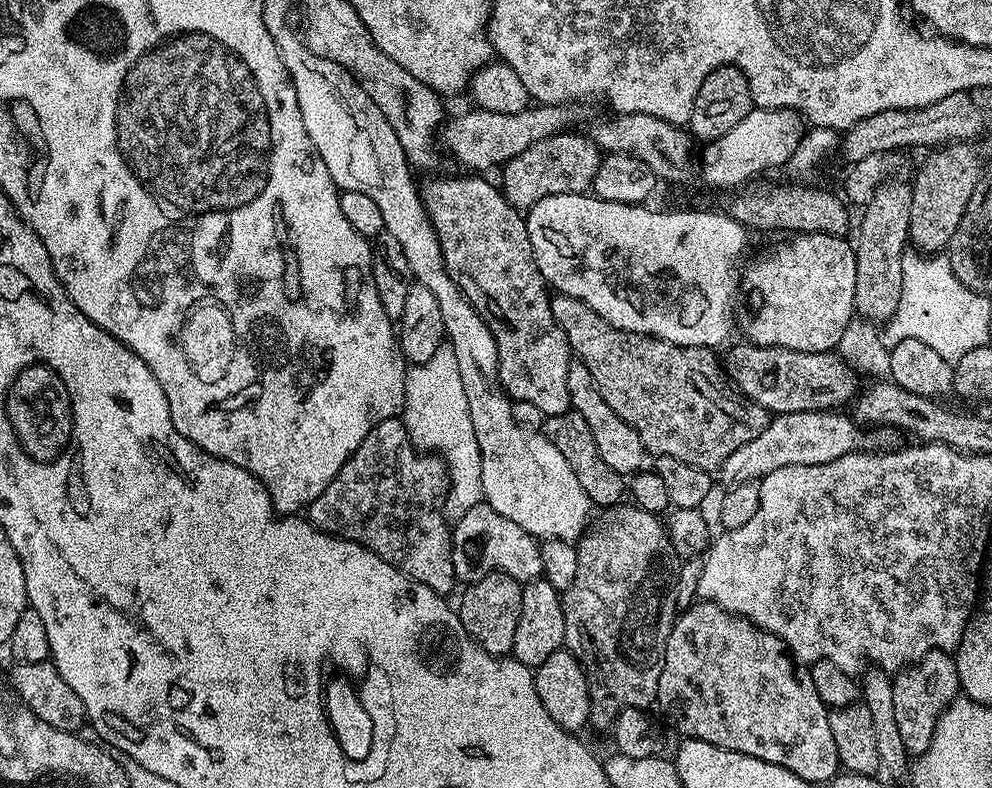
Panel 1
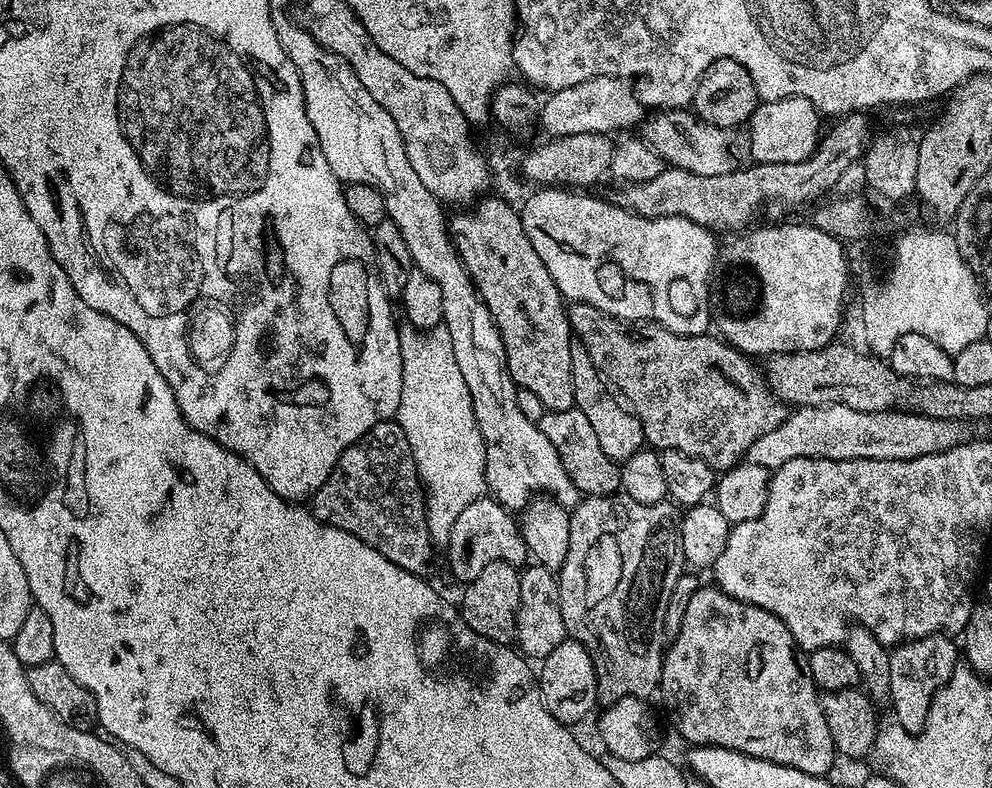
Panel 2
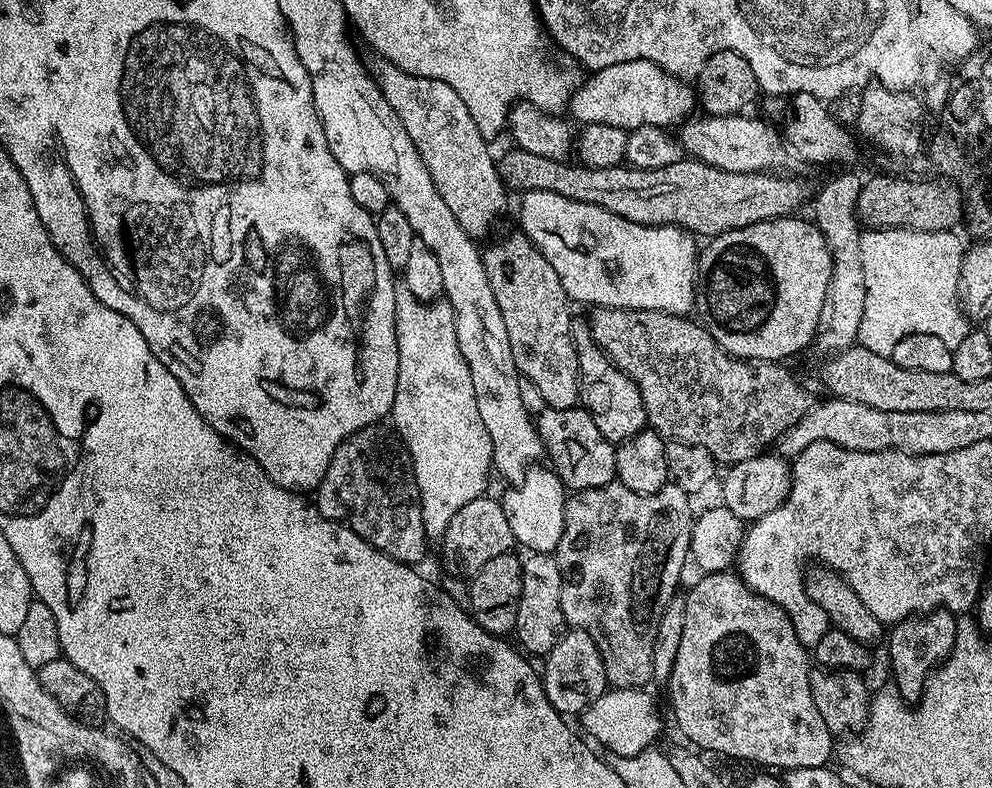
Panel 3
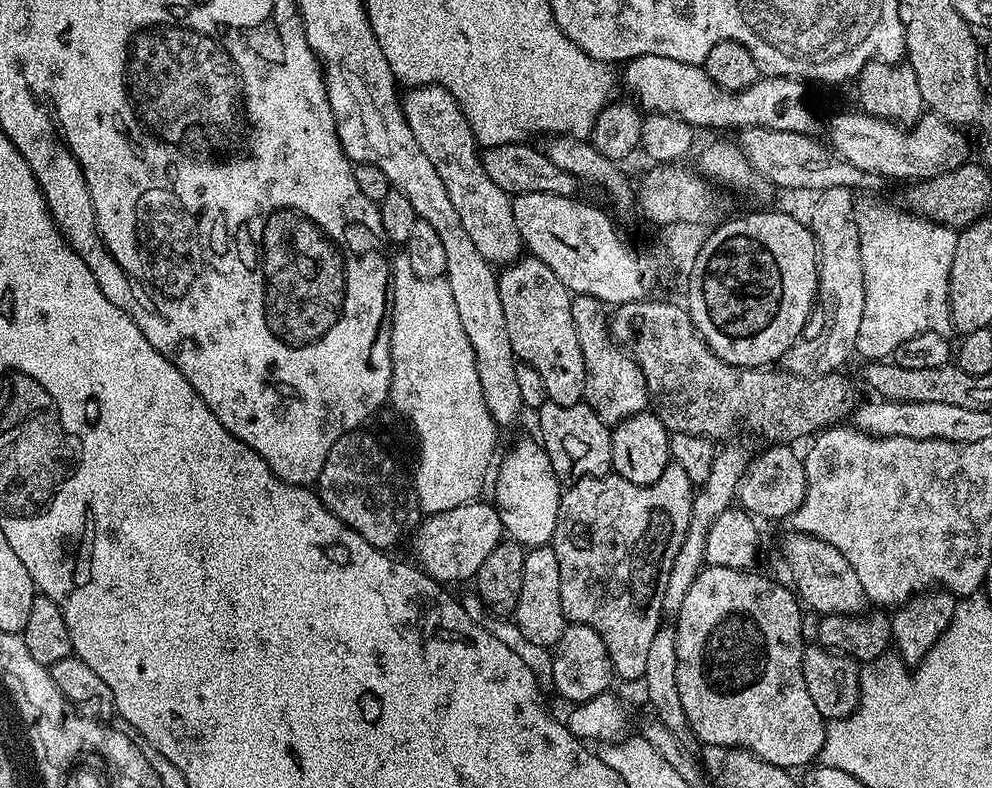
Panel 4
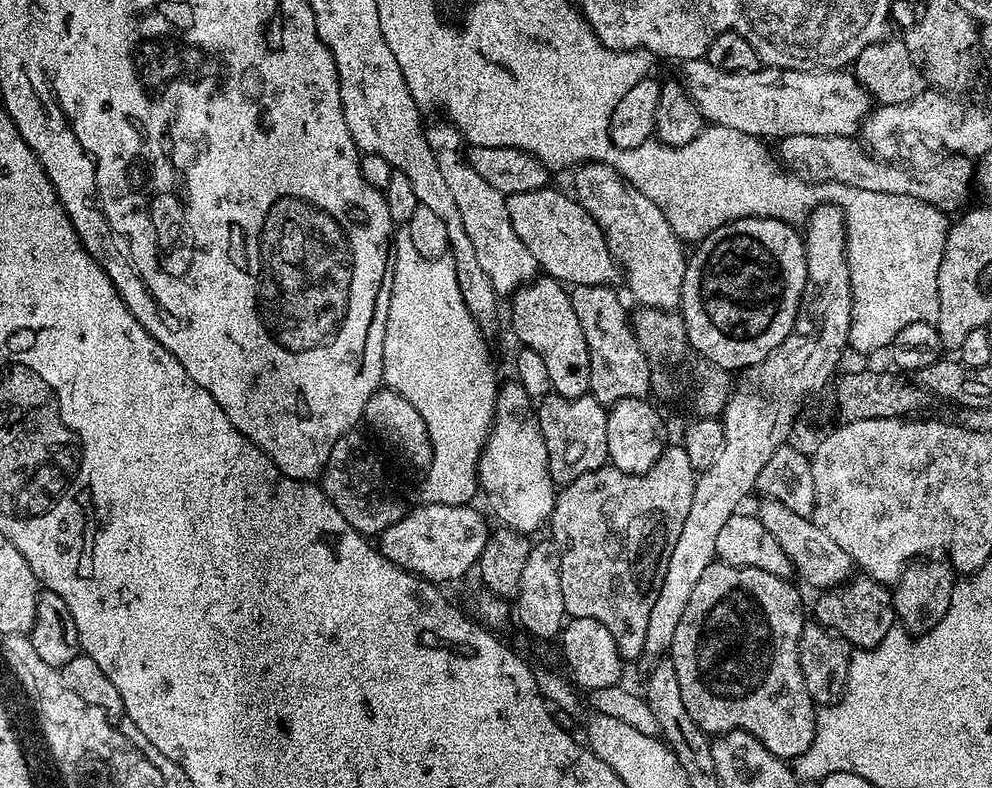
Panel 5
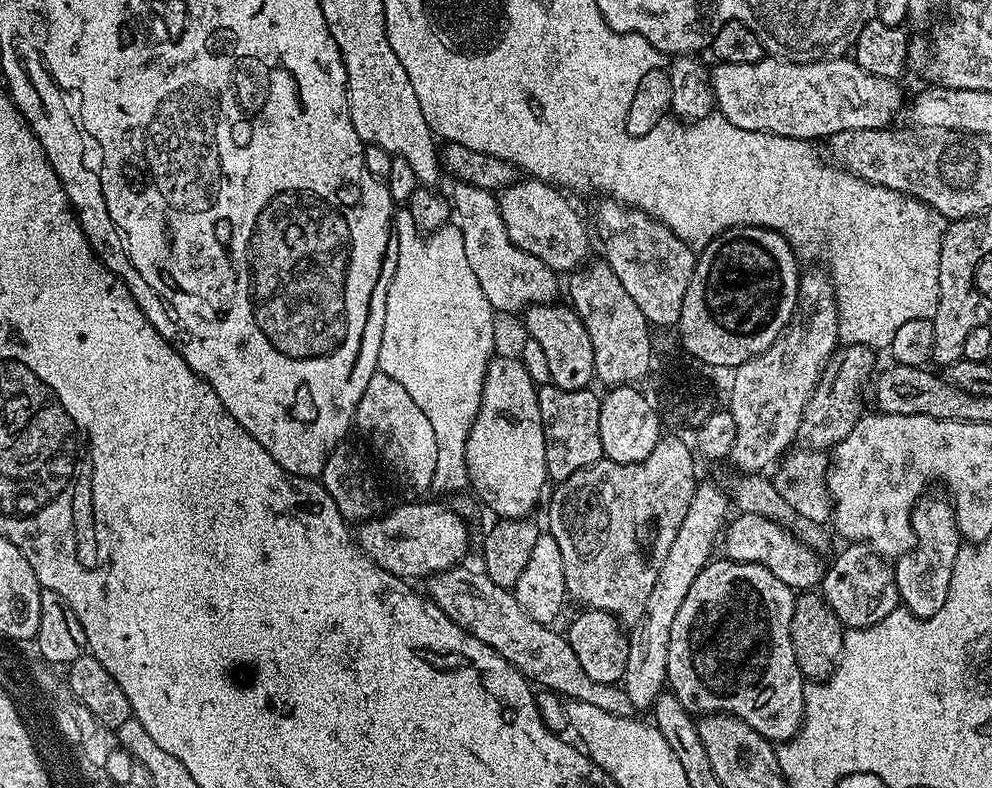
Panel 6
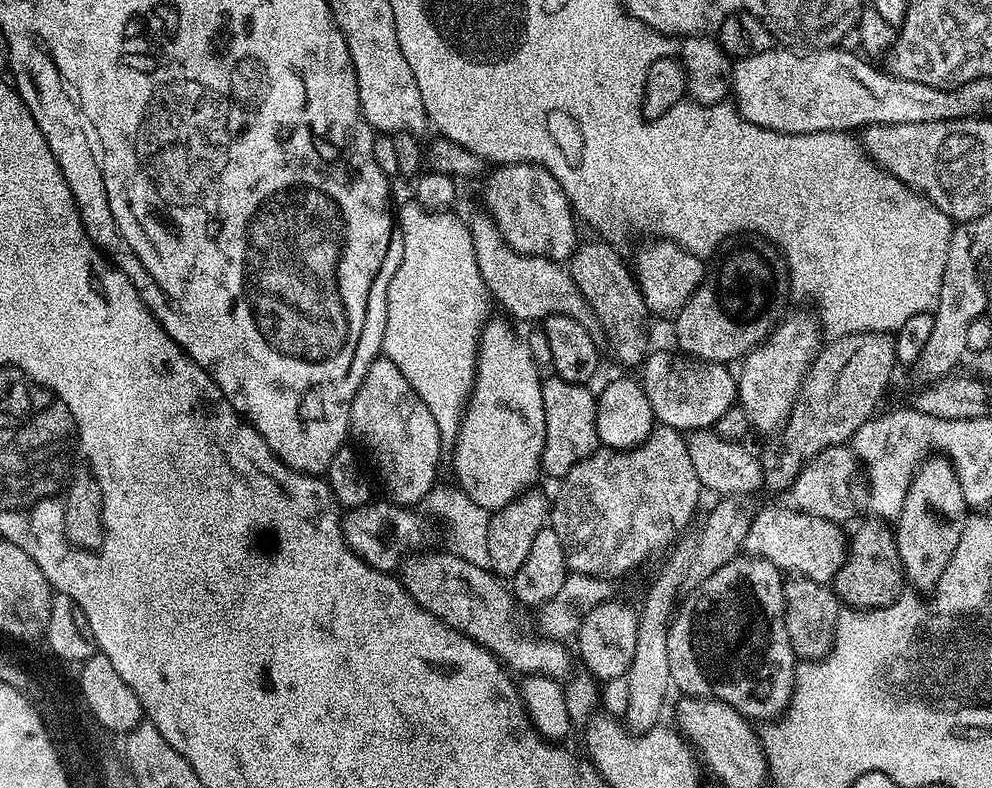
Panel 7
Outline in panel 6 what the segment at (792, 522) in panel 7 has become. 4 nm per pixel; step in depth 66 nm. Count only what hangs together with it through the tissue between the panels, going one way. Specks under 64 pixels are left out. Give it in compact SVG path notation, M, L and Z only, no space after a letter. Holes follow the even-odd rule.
M740 512L737 517L736 521L733 519L727 525L722 536L723 555L727 559L764 564L770 574L774 574L774 578L782 578L782 582L786 582L786 586L793 590L812 590L823 580L826 564L825 561L820 561L820 556L816 553L819 551L815 547L809 546L782 525L753 512Z

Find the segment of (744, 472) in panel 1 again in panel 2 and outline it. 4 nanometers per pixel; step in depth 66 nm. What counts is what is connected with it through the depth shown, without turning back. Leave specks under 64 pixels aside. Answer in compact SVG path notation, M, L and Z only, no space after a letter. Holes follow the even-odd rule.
M814 406L813 408L796 408L789 411L782 426L770 430L770 434L762 434L754 446L750 446L746 460L749 464L757 464L769 470L781 468L793 458L830 458L831 460L909 460L922 458L926 454L938 454L959 444L966 444L973 439L973 425L967 420L943 420L919 416L916 412L863 412L850 410L850 406Z

